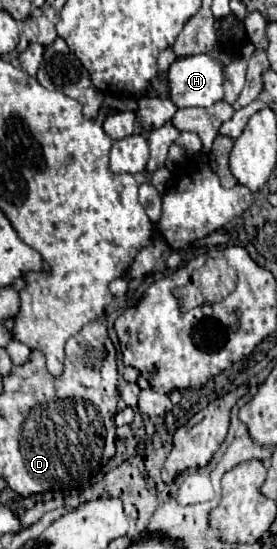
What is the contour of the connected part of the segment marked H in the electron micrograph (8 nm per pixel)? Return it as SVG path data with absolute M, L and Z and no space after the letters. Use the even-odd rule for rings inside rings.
M208 54L174 60L168 70L170 98L178 108L212 106L224 96L224 72Z

